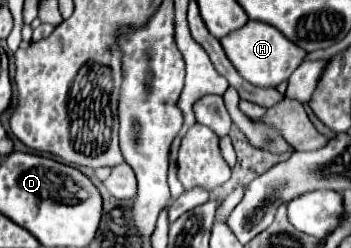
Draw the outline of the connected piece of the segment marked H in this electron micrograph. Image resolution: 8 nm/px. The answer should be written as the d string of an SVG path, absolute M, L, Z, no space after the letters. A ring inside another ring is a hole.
M248 20L244 28L238 28L236 32L230 32L228 36L220 38L220 44L228 60L240 72L240 76L250 84L262 88L276 88L280 82L288 80L288 76L300 66L300 62L306 56L306 52L292 44L288 38L284 38L280 30L254 20Z

